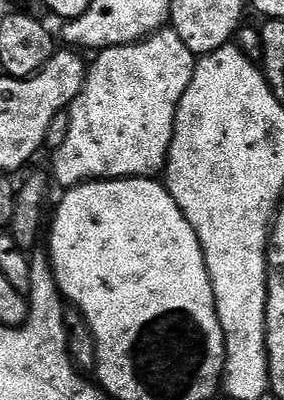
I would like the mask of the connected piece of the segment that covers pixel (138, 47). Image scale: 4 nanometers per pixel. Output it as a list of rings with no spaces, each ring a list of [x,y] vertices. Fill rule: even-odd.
[[[172,27],[150,33],[143,41],[100,50],[94,57],[97,58],[88,66],[79,95],[67,110],[67,139],[63,139],[63,147],[52,154],[51,177],[56,184],[57,181],[61,184],[62,190],[84,185],[86,181],[152,178],[160,174],[169,157],[179,99],[183,99],[183,91],[191,84],[191,75],[197,66],[197,57]]]

